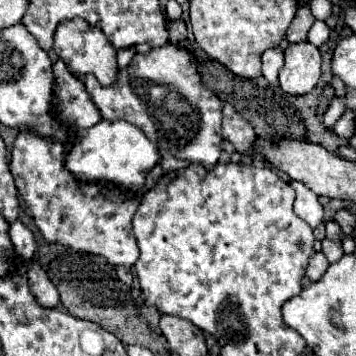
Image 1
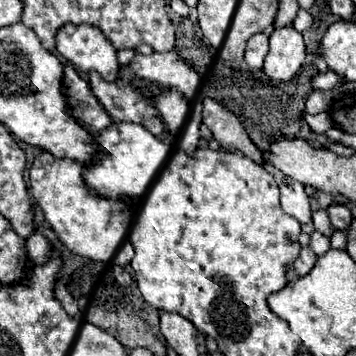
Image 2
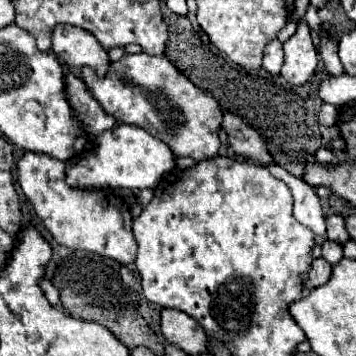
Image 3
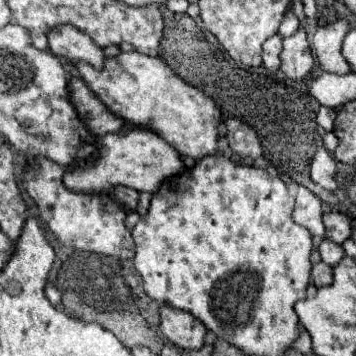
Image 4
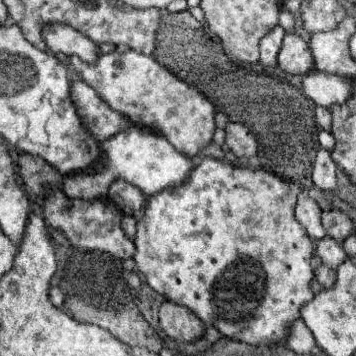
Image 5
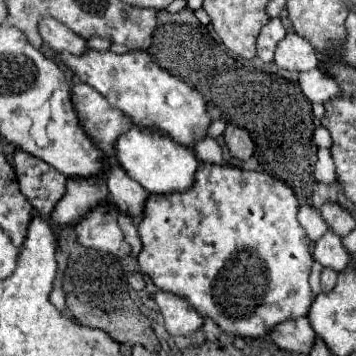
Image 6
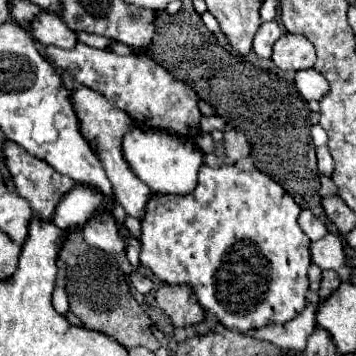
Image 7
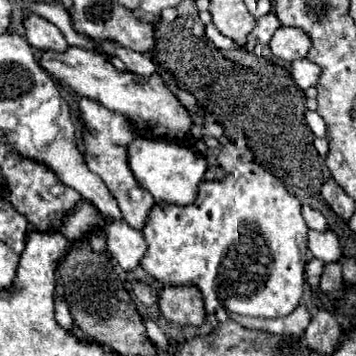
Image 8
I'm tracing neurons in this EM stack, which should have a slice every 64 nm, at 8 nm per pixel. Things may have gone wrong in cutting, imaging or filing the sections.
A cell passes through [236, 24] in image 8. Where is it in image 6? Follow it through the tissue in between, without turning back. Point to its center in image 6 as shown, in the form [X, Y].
[238, 6]

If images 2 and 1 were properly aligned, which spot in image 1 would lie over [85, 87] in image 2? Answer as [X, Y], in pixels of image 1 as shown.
[80, 87]

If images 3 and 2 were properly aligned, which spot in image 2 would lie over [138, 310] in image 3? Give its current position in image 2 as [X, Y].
[137, 312]

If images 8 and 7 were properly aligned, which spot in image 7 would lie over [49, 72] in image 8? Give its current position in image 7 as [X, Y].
[49, 63]

